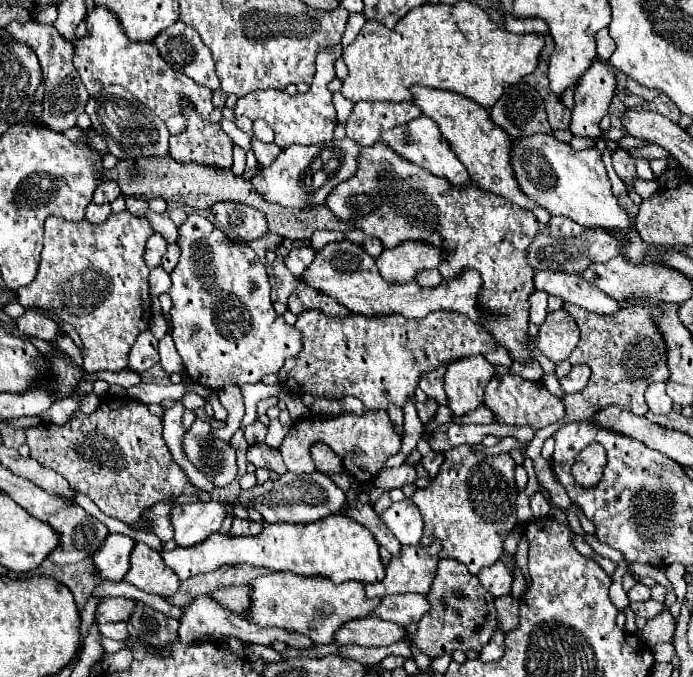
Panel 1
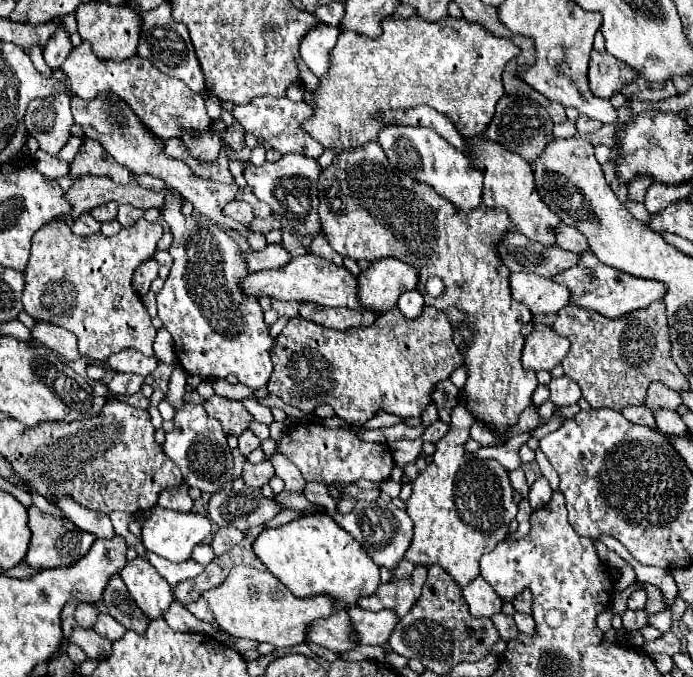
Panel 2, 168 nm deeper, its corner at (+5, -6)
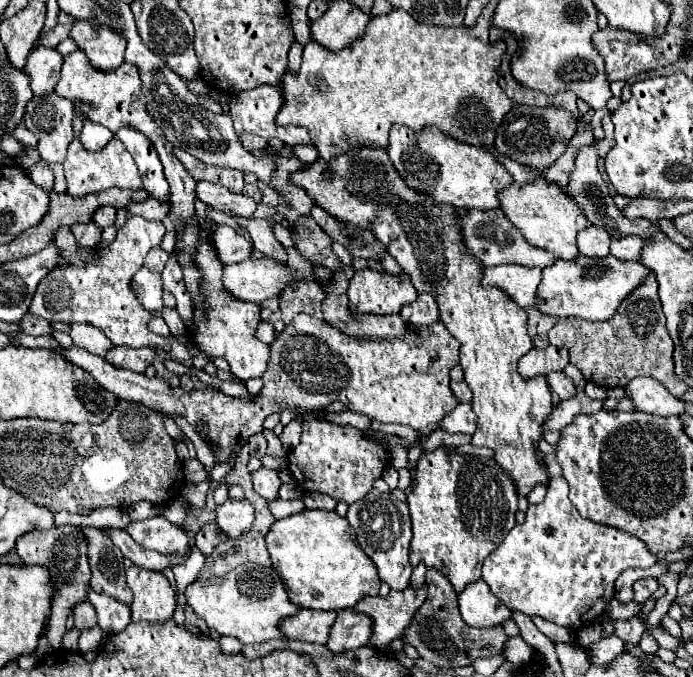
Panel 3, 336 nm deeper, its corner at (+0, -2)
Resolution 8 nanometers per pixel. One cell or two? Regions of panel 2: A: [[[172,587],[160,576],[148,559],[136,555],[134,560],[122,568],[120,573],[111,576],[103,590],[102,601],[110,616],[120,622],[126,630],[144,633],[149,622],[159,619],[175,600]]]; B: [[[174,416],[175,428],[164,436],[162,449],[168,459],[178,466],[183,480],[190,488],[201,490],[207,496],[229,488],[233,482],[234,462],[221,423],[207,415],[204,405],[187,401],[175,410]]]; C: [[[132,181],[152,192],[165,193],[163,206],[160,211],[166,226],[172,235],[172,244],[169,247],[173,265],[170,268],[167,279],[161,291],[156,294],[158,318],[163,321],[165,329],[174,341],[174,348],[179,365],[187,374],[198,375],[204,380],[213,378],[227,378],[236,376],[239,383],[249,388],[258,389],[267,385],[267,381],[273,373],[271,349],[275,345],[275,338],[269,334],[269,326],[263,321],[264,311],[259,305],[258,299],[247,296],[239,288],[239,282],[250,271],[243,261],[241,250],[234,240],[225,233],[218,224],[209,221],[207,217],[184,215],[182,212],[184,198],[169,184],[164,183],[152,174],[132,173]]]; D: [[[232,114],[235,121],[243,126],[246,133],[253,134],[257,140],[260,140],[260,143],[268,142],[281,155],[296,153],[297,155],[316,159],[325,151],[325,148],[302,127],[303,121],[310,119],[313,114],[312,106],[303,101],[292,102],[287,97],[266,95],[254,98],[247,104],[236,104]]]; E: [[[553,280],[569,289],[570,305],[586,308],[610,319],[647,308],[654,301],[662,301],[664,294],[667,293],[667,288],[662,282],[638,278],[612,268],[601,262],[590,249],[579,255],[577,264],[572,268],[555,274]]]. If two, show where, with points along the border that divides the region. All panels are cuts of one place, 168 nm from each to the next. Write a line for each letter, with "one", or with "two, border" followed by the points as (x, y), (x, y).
A: two, border (120, 573), (120, 578), (132, 600), (149, 621)
B: one
C: one
D: one
E: one

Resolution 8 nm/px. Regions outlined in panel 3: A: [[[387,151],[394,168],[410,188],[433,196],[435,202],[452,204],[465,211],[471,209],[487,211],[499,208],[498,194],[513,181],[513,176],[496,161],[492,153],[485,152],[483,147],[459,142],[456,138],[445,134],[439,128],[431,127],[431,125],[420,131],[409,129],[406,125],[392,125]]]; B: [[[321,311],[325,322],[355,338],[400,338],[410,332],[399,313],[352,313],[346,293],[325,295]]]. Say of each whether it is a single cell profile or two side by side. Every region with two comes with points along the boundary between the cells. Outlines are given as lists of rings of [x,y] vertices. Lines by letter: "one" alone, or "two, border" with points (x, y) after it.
A: one
B: one

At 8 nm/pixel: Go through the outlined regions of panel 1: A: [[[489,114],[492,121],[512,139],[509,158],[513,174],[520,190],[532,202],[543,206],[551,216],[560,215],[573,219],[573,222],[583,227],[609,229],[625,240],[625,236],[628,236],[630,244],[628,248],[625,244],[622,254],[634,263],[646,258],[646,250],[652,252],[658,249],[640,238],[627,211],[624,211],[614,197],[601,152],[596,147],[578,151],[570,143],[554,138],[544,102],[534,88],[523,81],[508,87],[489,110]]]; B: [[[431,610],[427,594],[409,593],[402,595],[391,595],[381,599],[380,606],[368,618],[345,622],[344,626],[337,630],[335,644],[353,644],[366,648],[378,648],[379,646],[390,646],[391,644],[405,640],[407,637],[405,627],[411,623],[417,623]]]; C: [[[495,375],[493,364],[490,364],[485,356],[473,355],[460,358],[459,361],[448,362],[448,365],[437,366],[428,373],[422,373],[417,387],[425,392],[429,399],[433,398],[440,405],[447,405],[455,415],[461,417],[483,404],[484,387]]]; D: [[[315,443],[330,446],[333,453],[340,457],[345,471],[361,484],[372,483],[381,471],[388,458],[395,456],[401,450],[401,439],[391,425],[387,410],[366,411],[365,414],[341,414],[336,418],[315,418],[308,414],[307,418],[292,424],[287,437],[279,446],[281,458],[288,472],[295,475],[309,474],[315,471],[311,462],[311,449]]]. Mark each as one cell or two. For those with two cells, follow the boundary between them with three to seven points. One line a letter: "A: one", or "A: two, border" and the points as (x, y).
A: two, border (552, 133), (522, 134), (512, 139)
B: two, border (373, 615), (389, 621), (404, 627)
C: two, border (446, 365), (442, 385), (447, 404)
D: one

